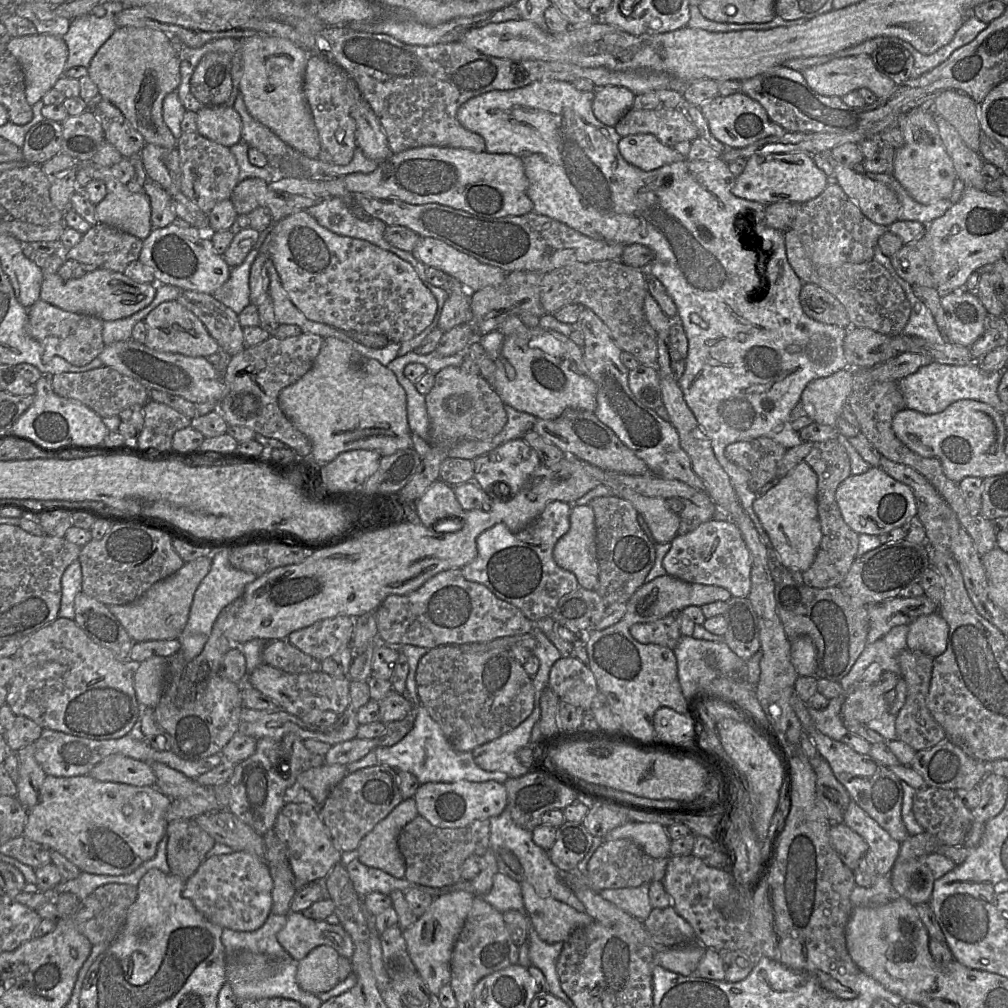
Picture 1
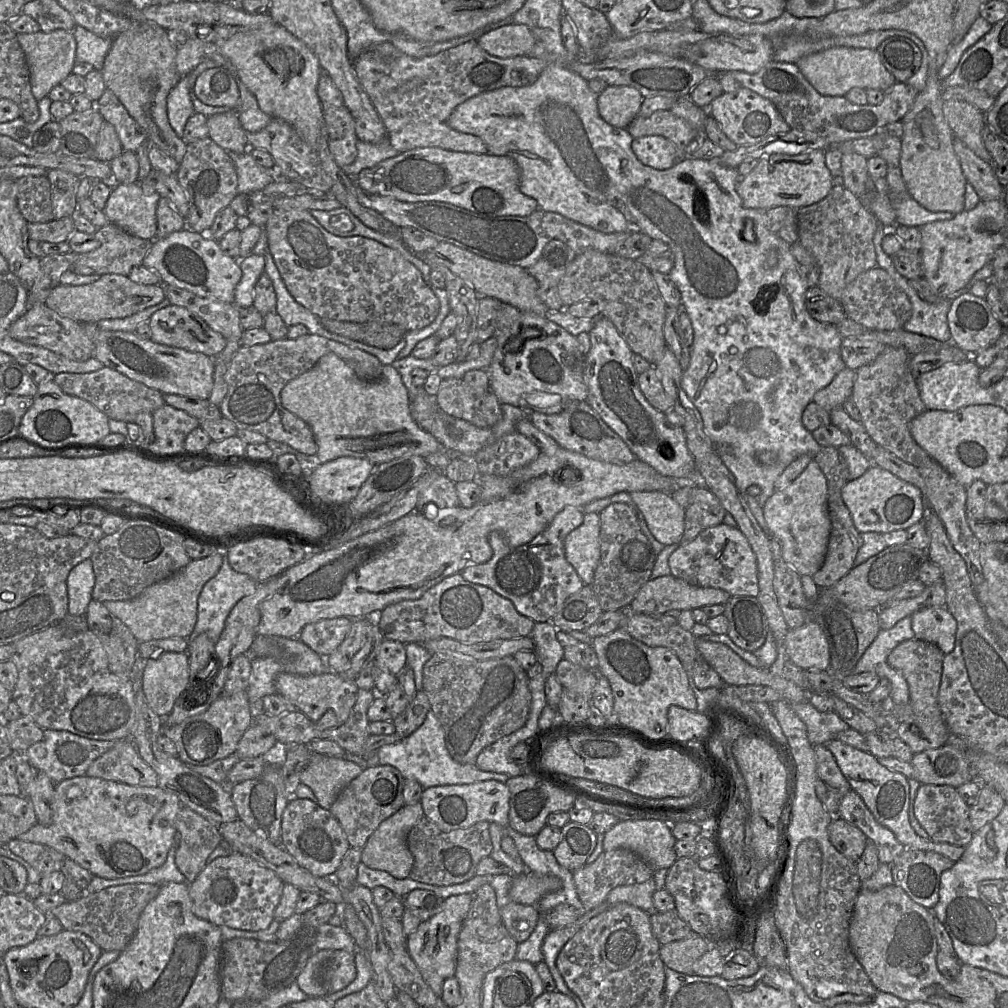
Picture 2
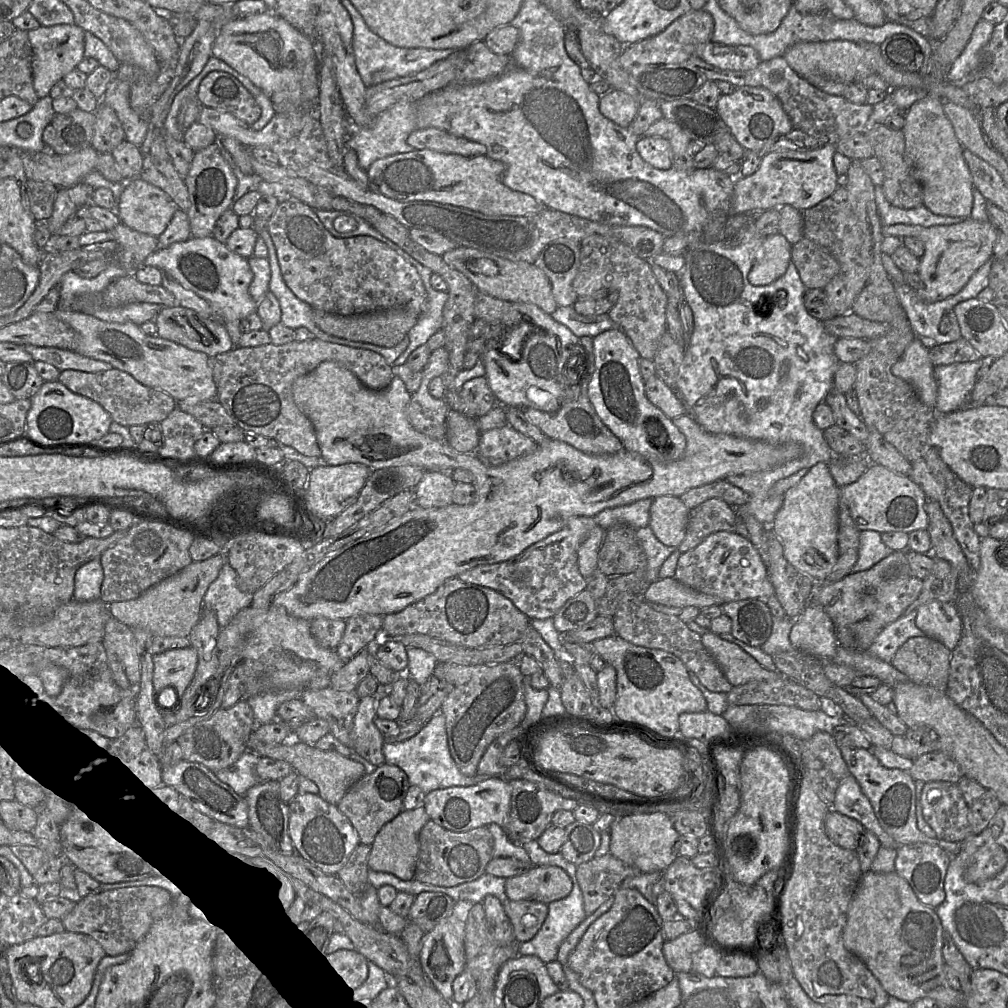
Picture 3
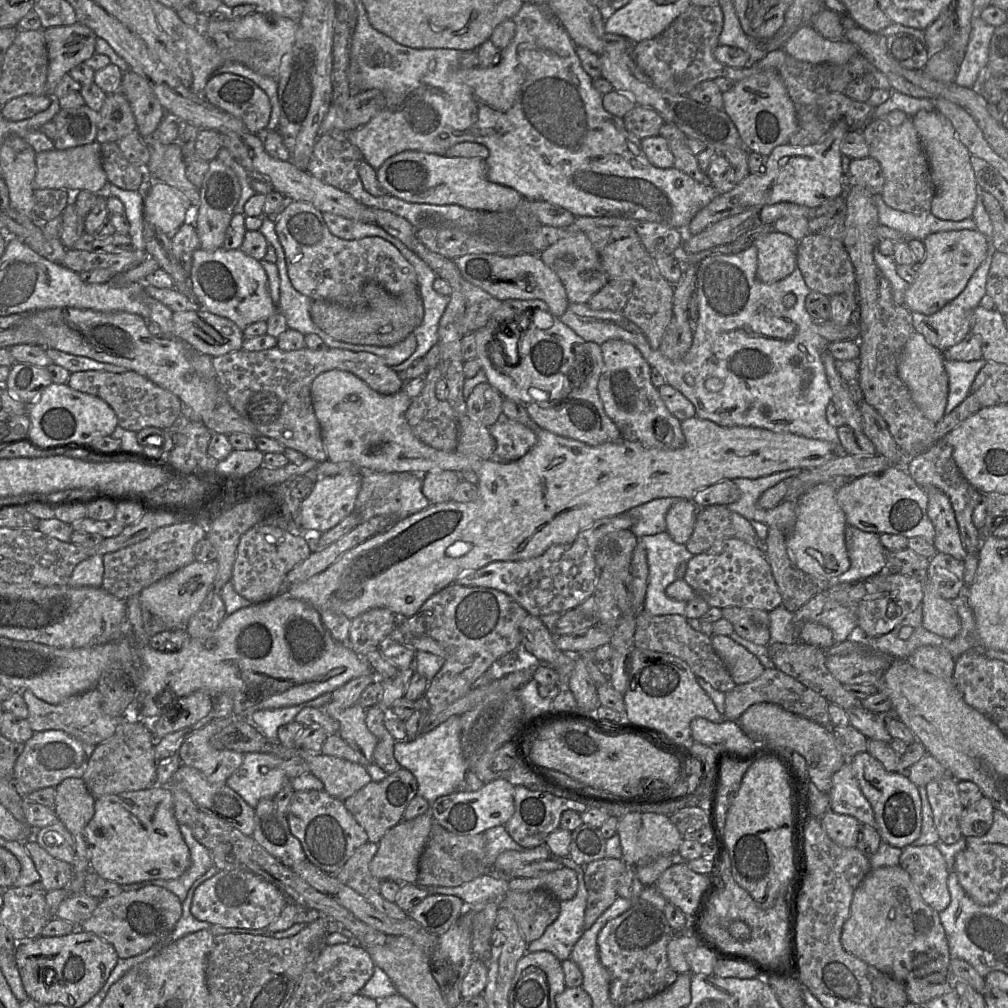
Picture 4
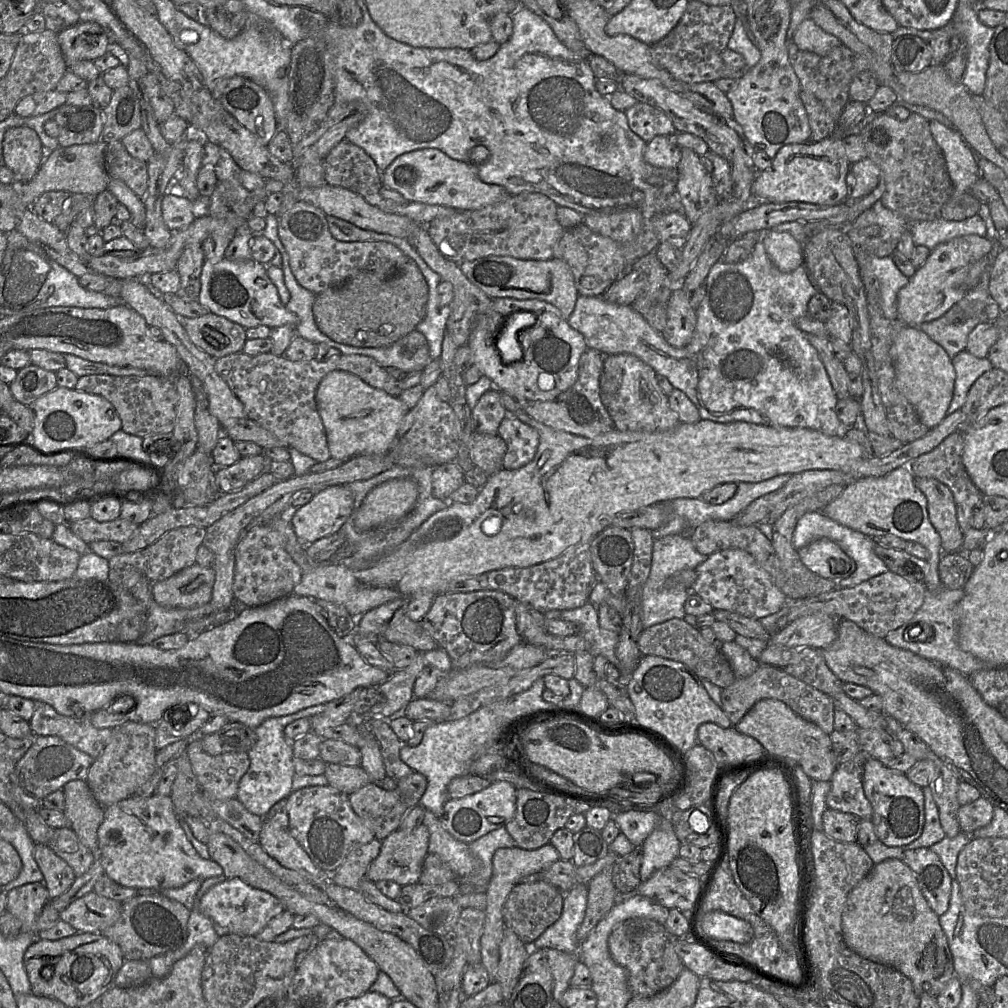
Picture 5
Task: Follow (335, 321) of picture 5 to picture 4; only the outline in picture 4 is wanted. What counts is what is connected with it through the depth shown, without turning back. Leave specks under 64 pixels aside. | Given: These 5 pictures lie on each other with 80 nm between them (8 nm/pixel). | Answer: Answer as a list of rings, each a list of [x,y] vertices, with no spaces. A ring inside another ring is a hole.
[[[368,282],[362,290],[364,302],[344,306],[326,300],[311,302],[313,322],[332,338],[356,345],[392,347],[406,339],[421,324],[424,317],[423,300],[419,289],[393,296],[375,282]]]

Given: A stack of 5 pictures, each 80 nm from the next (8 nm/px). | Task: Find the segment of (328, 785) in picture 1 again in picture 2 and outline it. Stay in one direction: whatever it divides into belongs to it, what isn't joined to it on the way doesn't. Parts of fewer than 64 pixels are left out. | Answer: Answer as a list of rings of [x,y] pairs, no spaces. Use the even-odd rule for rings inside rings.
[[[313,754],[309,764],[300,774],[300,783],[308,786],[315,795],[315,802],[329,810],[341,791],[363,768],[343,758]]]

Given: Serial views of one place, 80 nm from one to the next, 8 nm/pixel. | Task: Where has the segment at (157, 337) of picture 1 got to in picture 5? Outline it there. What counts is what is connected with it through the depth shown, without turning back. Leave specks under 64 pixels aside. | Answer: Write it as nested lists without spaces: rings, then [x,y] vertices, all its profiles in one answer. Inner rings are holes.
[[[213,313],[182,322],[191,341],[216,359],[241,352],[247,340],[244,327]]]

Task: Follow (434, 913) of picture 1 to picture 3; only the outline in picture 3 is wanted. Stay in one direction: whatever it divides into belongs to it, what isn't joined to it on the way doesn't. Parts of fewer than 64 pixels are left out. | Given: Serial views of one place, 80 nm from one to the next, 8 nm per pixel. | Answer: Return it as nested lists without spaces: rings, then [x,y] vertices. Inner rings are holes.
[[[459,900],[455,903],[452,914],[440,922],[432,931],[424,934],[419,954],[421,967],[435,989],[447,1001],[452,1002],[453,981],[466,969],[465,928],[469,911],[473,903]]]

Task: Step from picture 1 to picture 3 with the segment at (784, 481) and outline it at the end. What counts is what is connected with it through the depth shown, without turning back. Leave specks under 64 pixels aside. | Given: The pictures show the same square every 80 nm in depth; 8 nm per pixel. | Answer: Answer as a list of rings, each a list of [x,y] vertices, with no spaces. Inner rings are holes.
[[[815,464],[783,495],[782,507],[769,526],[783,546],[785,559],[816,582],[824,581],[837,562],[840,489],[830,474],[829,464]]]

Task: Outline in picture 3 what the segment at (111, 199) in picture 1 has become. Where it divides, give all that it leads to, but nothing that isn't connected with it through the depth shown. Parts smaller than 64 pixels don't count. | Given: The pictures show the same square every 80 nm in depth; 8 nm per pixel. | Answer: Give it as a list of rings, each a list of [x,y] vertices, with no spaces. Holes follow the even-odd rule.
[[[137,177],[124,184],[116,213],[129,228],[158,237],[177,210],[177,204],[166,192]]]

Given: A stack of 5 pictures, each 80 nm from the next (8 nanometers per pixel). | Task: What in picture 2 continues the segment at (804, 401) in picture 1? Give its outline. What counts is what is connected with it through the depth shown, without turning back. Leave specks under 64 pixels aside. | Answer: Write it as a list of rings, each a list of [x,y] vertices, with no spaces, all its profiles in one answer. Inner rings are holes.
[[[845,367],[838,372],[829,385],[815,393],[813,402],[817,403],[828,412],[851,396],[856,371]]]

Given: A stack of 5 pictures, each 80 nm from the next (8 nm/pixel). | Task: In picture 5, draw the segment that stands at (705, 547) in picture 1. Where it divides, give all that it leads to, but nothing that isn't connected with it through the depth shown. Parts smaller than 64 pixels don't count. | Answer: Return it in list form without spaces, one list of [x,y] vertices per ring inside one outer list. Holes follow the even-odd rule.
[[[727,549],[712,553],[695,570],[697,578],[691,592],[702,597],[714,610],[728,610],[760,620],[778,612],[788,603],[787,597],[776,586],[771,575],[744,550]]]

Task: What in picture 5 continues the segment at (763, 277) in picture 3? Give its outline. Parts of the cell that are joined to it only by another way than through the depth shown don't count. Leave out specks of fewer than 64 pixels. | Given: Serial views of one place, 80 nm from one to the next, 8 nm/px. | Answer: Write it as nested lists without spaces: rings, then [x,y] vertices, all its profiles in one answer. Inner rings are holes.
[[[770,229],[763,232],[760,241],[771,262],[781,272],[792,272],[804,263],[803,244],[791,234]]]

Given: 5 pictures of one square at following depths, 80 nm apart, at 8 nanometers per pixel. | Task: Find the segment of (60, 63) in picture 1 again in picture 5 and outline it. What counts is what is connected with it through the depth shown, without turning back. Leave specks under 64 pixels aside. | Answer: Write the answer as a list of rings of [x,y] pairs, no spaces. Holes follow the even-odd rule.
[[[80,21],[57,33],[57,38],[68,69],[80,60],[95,60],[107,53],[112,39],[96,22]]]

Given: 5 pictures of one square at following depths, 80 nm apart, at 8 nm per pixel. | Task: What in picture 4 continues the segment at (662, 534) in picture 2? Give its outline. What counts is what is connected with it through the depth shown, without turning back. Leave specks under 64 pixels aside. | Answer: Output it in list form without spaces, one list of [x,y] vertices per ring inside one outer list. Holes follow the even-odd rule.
[[[680,499],[666,514],[666,531],[678,544],[689,540],[696,519],[698,508],[692,501]]]

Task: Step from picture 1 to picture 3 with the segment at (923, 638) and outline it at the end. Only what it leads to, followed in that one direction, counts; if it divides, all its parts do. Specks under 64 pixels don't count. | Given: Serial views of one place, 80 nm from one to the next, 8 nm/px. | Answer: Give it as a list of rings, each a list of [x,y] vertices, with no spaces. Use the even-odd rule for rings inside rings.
[[[932,601],[916,609],[915,625],[924,636],[942,643],[950,651],[958,645],[962,619],[954,603]]]

